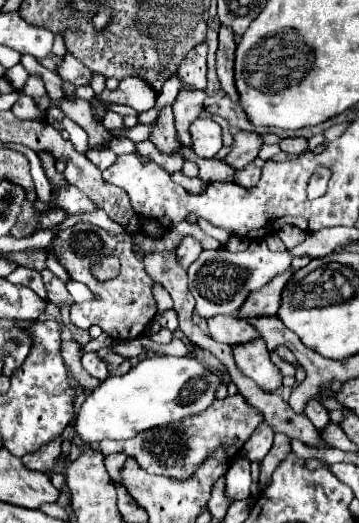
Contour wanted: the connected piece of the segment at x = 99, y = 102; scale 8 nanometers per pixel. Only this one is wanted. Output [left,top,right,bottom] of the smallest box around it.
[90,77,156,123]

